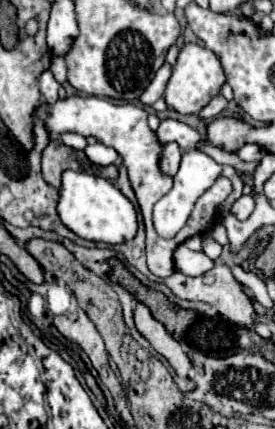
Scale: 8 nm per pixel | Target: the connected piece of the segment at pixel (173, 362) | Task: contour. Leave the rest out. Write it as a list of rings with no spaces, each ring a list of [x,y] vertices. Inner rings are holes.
[[[138,304],[134,310],[134,320],[136,320],[136,328],[138,332],[154,346],[156,352],[160,352],[170,366],[176,370],[176,374],[180,378],[186,378],[186,352],[182,350],[180,342],[174,340],[164,326],[160,326],[160,322],[156,322],[156,318],[152,318],[150,310],[144,304]]]

